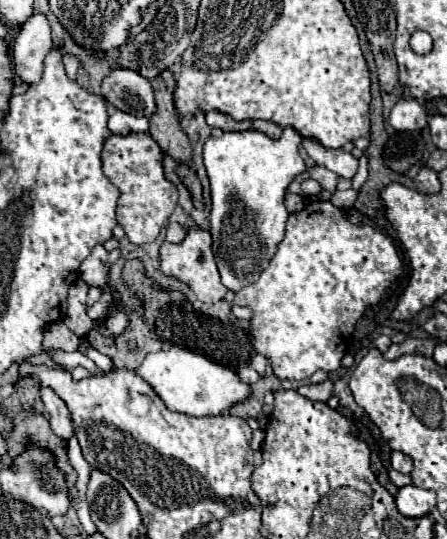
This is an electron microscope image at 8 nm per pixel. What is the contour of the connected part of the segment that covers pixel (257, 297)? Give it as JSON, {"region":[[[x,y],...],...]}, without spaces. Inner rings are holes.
{"region":[[[313,201],[303,211],[291,213],[287,233],[281,241],[269,267],[261,273],[259,281],[237,291],[235,305],[253,309],[253,339],[255,349],[267,355],[273,373],[279,379],[307,379],[317,369],[335,371],[341,367],[341,357],[349,347],[355,323],[367,309],[381,299],[385,289],[401,275],[401,259],[393,241],[369,225],[353,225],[345,213],[329,201]]]}

